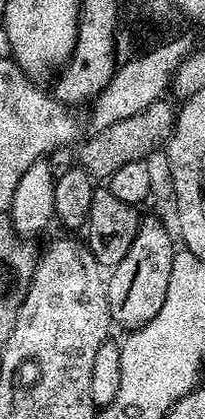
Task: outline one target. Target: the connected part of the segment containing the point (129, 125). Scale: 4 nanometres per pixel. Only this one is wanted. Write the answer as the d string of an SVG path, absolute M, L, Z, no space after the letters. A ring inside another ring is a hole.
M161 100L150 104L138 116L130 116L130 120L118 120L106 128L89 133L88 142L81 141L78 146L78 166L91 174L93 179L106 180L122 164L130 164L147 159L148 153L155 146L163 147L167 143L168 137L172 134L172 129L176 123L177 107L171 106L168 100Z

